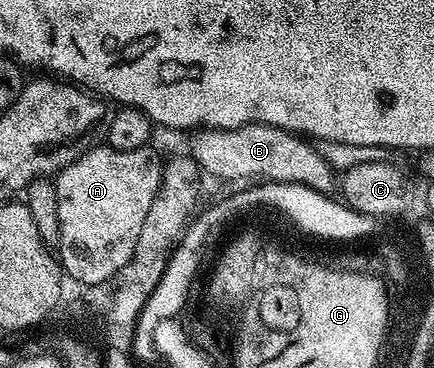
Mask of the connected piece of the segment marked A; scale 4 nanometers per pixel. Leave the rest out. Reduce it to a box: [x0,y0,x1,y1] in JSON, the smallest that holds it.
[56,146,162,285]

